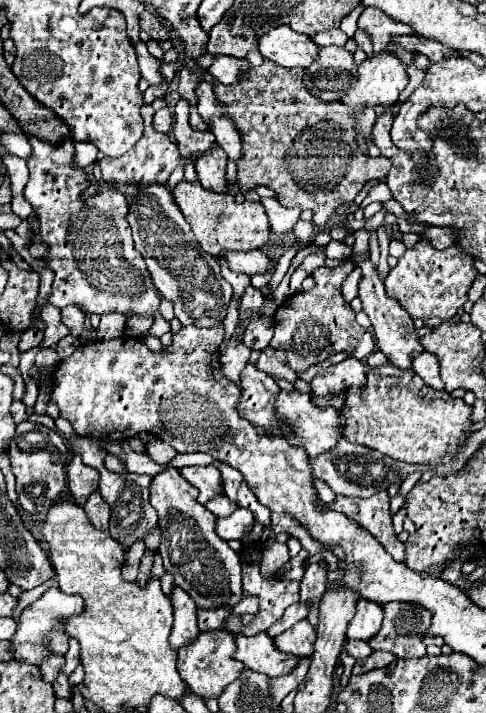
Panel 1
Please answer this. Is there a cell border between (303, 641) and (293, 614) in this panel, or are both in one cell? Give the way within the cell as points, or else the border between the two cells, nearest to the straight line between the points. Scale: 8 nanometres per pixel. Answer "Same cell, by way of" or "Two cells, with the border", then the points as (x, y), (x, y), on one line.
Two cells, with the border (273, 638), (278, 637), (283, 631), (289, 630), (293, 625), (307, 618)

